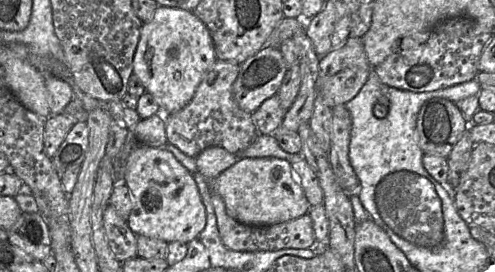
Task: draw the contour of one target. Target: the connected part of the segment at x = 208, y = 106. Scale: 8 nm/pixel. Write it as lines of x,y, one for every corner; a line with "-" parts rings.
217,59
206,72
191,101
179,111
165,116
168,143
189,157
196,158
203,150
217,146
230,153
241,153
257,138
252,113
242,110
234,99
233,84
239,74
236,63

